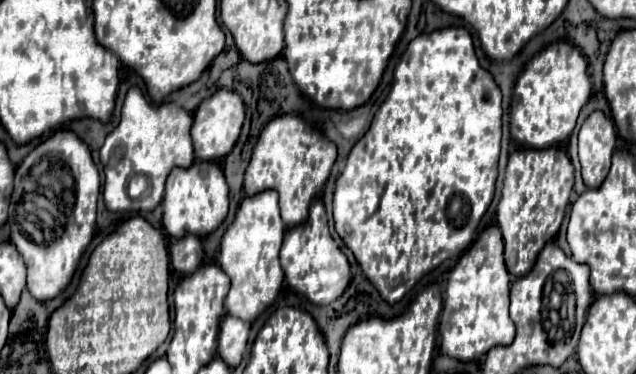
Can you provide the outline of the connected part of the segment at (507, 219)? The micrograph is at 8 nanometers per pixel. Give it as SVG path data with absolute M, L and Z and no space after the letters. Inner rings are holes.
M524 149L510 155L496 219L506 247L506 269L512 277L524 277L534 267L544 245L556 237L570 203L572 185L574 167L562 149Z

